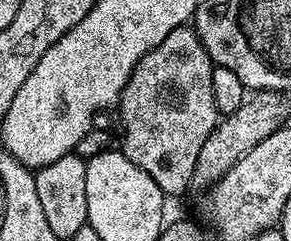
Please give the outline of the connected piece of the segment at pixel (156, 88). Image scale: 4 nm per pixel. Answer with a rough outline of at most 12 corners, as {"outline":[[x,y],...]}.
{"outline":[[185,24],[136,63],[121,152],[163,194],[190,189],[220,120]]}

